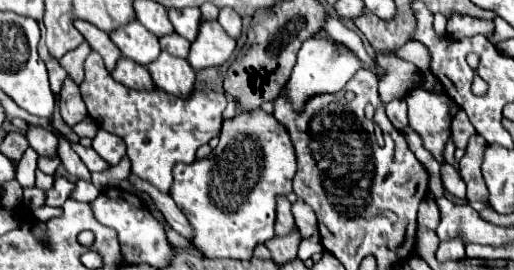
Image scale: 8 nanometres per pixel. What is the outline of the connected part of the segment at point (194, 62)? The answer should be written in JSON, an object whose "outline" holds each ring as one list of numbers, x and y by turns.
{"outline":[[205,21,201,23,197,41,191,43,189,53,189,65,195,71,207,69,207,67,219,67,223,65,235,51,235,41,223,31,223,27,217,21]]}

